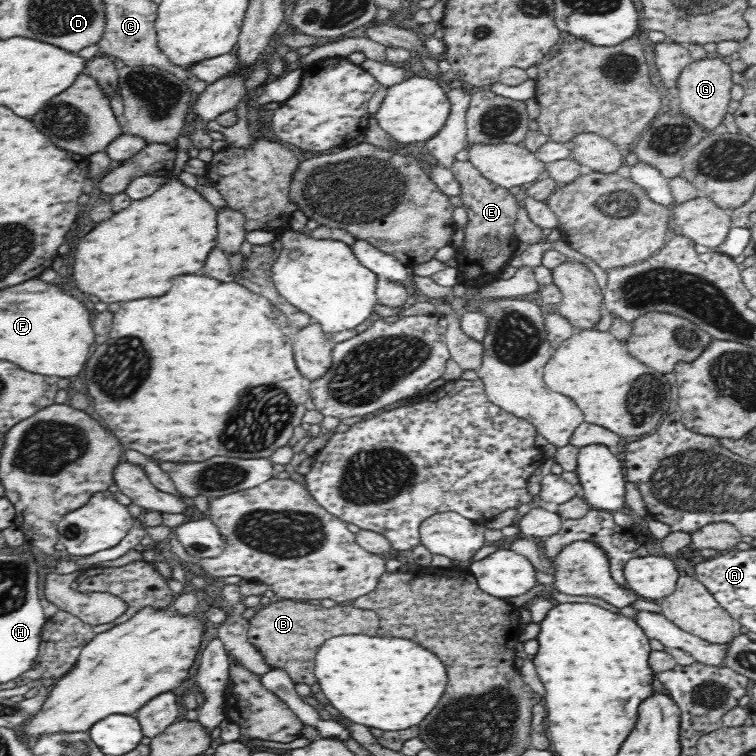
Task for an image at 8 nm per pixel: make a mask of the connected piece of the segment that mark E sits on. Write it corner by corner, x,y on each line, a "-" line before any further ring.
455,160
450,169
454,173
456,181
460,183
460,198
468,213
468,224
466,224
466,228
463,229
463,245
460,249
456,250
457,268
460,274
459,282
466,285
466,293
469,291
469,288
483,287
487,284
490,284
493,288
494,282
498,280
499,274
503,268
508,266
508,262
511,260
512,256
514,256
519,244
519,240
514,232
514,223
516,222
519,209
518,202
509,189
494,185
493,182
484,178
482,174
480,174
480,171
468,160

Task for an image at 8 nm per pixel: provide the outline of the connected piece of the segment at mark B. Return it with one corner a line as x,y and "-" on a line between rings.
282,599
264,605
249,619
247,638
272,669
288,672
294,684
303,682
310,686
317,681
314,666
320,645
329,638
346,634
376,636
379,626
379,618
373,610
341,604
325,608
307,601

